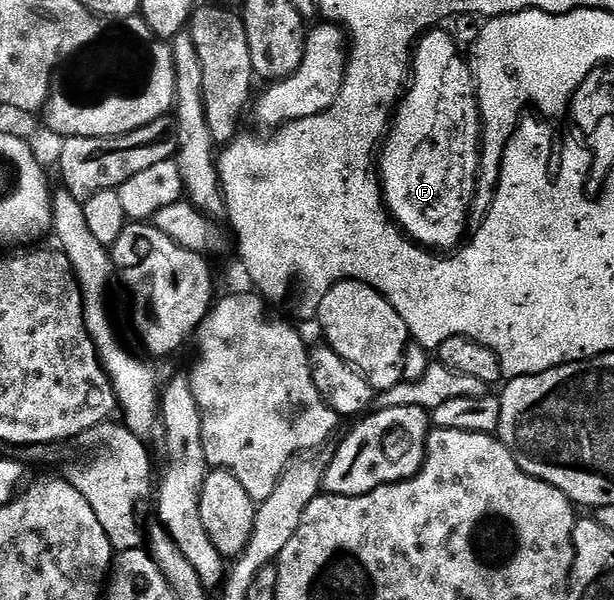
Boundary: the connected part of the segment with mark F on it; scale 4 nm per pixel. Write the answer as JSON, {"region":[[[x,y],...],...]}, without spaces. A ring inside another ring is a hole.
{"region":[[[432,28],[418,39],[414,47],[413,77],[398,103],[385,138],[385,145],[381,150],[381,189],[385,205],[392,219],[412,242],[424,248],[447,252],[464,241],[467,216],[471,209],[471,200],[475,197],[480,149],[481,119],[472,67],[464,51],[463,54],[459,51],[458,44],[443,31],[443,28]]]}

